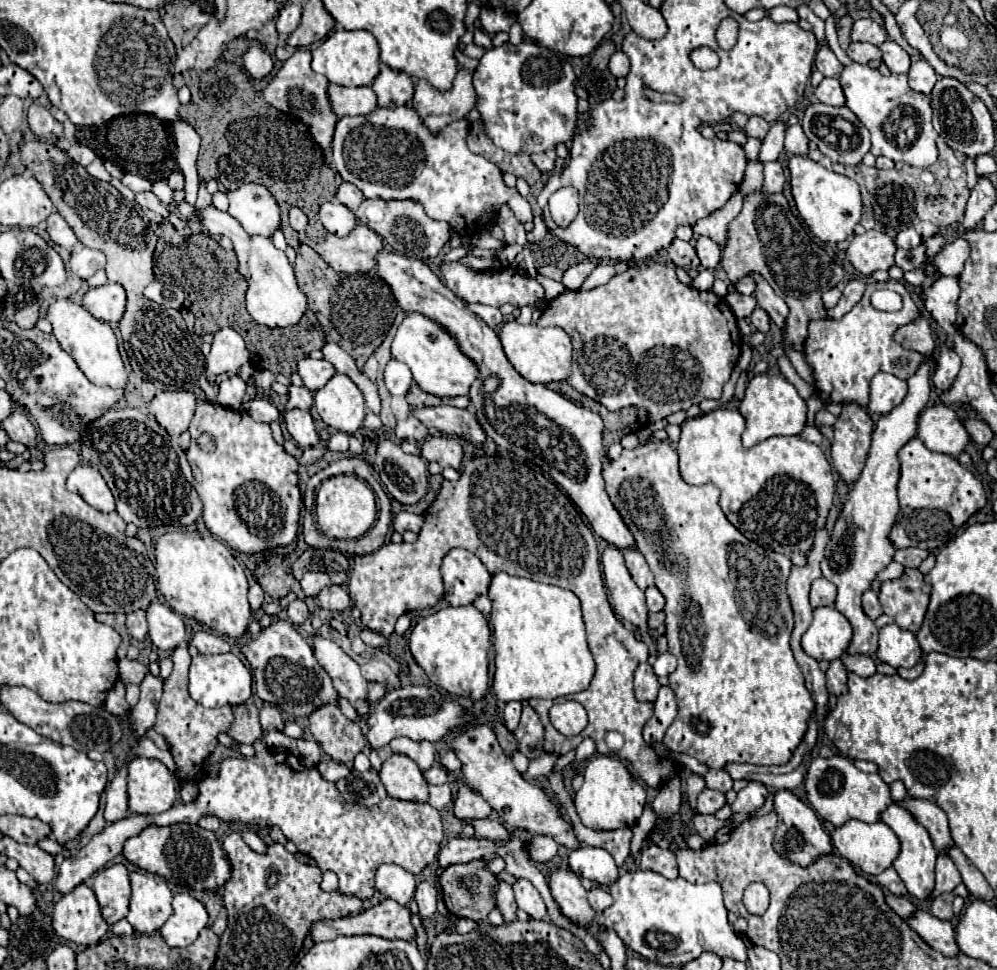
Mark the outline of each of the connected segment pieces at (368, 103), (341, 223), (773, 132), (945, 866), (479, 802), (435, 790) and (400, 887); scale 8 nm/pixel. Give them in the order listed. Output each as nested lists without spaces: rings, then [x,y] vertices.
[[[329,83],[327,95],[331,101],[331,109],[337,117],[367,115],[377,109],[377,97],[371,87],[341,87]]]
[[[339,201],[323,203],[319,209],[319,217],[323,227],[337,237],[347,237],[357,227],[355,213]]]
[[[775,121],[767,133],[767,137],[763,139],[763,145],[761,145],[761,153],[759,153],[759,159],[763,163],[767,161],[775,161],[779,159],[781,151],[783,151],[783,139],[785,139],[785,123],[783,121]]]
[[[939,853],[937,867],[935,867],[935,891],[933,891],[931,899],[935,899],[941,893],[953,891],[959,883],[961,883],[961,873],[957,871],[953,861],[945,853]]]
[[[459,787],[459,793],[455,797],[453,803],[453,815],[457,819],[465,819],[465,821],[473,821],[473,819],[485,819],[489,817],[493,809],[489,807],[489,803],[471,787]]]
[[[429,785],[429,805],[441,811],[451,801],[451,787],[445,785]]]
[[[383,863],[375,873],[375,887],[381,895],[407,905],[415,893],[415,875],[401,865]]]

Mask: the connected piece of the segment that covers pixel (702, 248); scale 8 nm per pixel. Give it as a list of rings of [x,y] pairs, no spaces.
[[[699,237],[695,243],[695,251],[701,259],[701,267],[705,269],[715,269],[717,263],[721,261],[721,247],[709,237]]]

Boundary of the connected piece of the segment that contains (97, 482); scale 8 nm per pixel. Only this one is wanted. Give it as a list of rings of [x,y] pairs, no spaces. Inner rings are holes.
[[[81,463],[75,467],[67,479],[67,489],[71,493],[81,495],[93,509],[111,513],[115,511],[115,499],[111,495],[111,489],[103,481],[101,473],[97,469],[91,469],[91,465]]]

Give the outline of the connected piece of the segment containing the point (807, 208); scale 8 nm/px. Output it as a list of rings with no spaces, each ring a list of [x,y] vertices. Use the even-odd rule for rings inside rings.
[[[793,155],[789,159],[791,169],[791,189],[797,203],[797,211],[809,229],[825,243],[839,243],[853,235],[855,225],[861,221],[863,205],[861,205],[861,191],[859,185],[835,171],[829,171],[815,163],[809,157]]]

